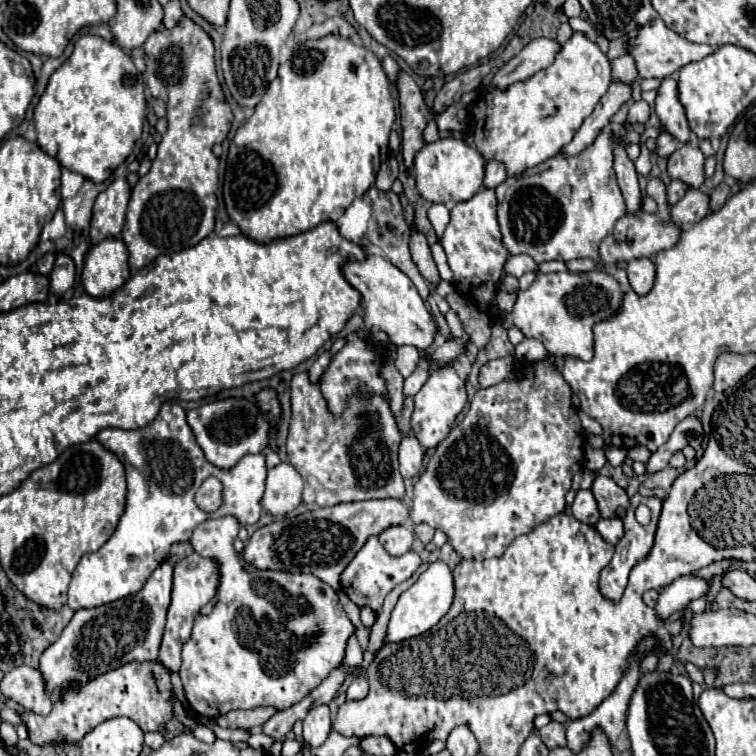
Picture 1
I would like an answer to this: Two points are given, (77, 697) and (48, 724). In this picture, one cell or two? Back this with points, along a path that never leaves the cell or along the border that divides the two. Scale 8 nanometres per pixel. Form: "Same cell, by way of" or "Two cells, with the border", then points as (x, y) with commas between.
Same cell, by way of (63, 712)

